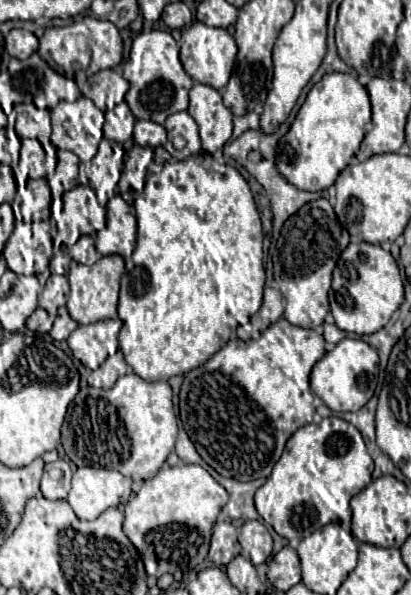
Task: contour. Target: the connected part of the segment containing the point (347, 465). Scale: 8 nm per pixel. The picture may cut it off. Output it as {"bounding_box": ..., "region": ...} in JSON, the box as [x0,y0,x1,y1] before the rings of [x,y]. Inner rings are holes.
{"bounding_box":[254,417,372,539],"region":[[[330,417],[298,429],[286,443],[284,455],[274,465],[272,475],[256,491],[254,505],[274,531],[286,539],[302,539],[328,523],[350,527],[350,499],[372,481],[372,457],[366,451],[360,431],[340,419]]]}

